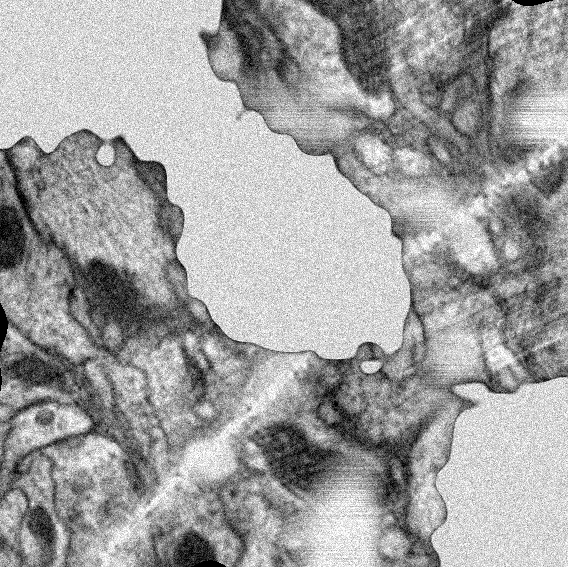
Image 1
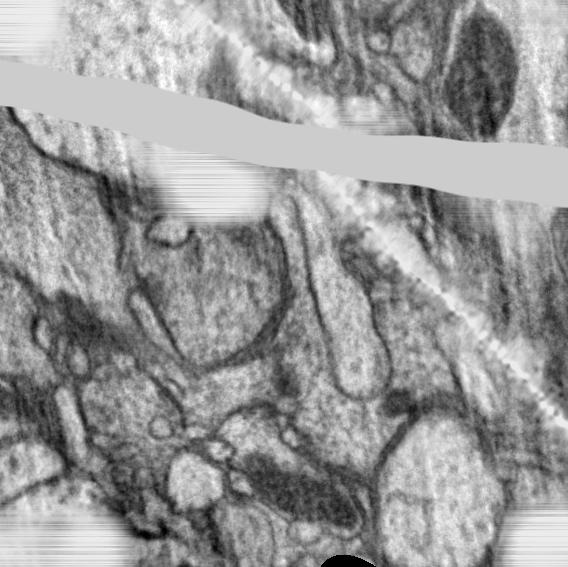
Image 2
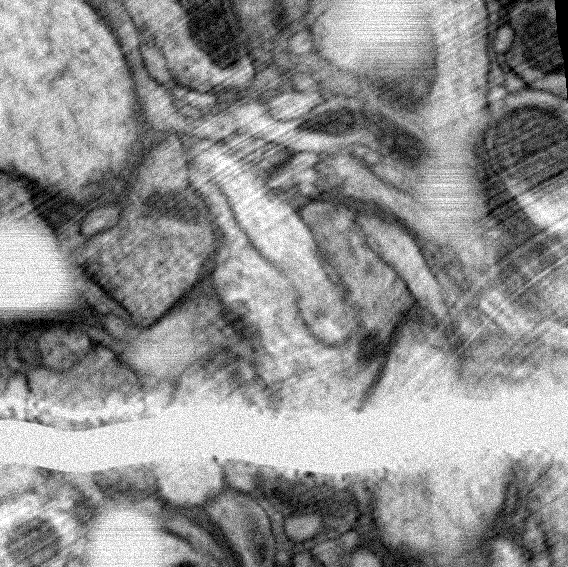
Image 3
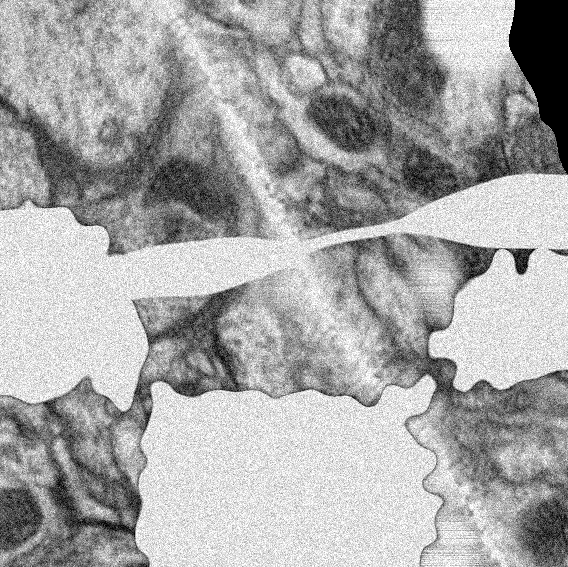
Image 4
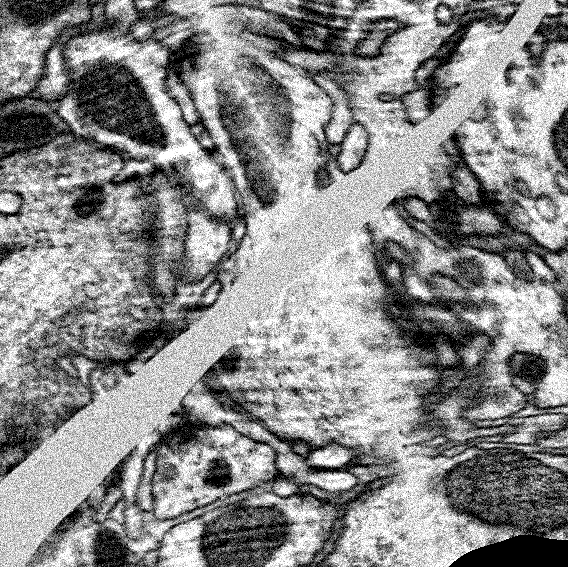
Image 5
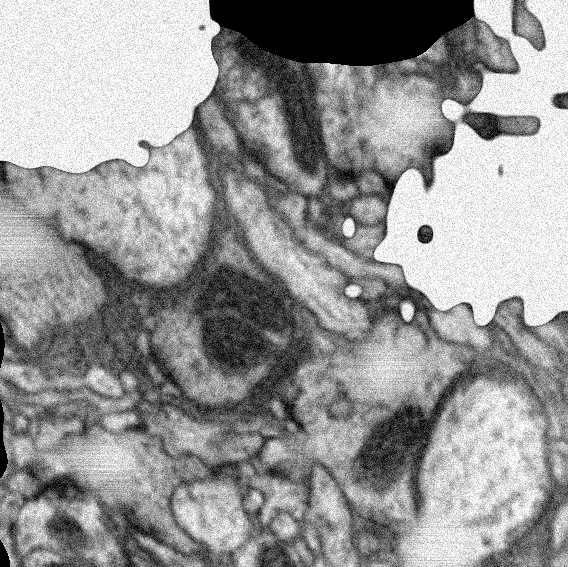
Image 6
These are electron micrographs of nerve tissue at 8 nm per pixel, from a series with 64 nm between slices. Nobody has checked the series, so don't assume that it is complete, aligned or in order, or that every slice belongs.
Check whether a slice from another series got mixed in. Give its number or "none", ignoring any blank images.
5

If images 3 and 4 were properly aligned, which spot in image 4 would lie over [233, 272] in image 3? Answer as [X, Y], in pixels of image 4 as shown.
[237, 315]

